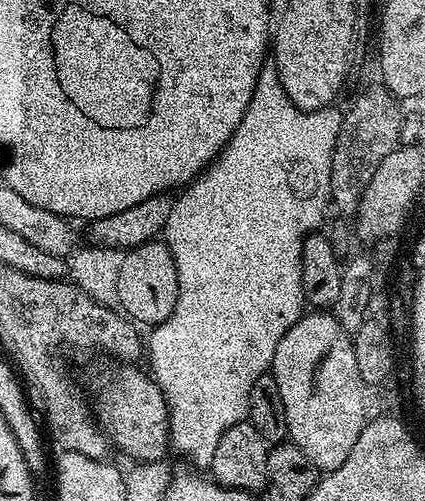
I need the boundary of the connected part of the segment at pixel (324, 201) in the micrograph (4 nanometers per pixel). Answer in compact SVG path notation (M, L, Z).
M266 59L261 65L261 74L255 83L255 91L251 95L251 103L239 123L239 127L233 132L229 144L221 150L219 156L212 162L209 168L200 174L184 190L180 198L174 200L171 207L171 216L165 224L163 240L169 246L175 259L175 271L179 275L179 299L175 303L175 311L163 323L152 326L150 337L147 337L147 357L149 353L148 372L151 374L157 386L163 391L165 402L169 408L169 440L185 457L194 461L192 464L212 466L215 447L219 447L219 439L223 439L223 431L238 425L246 420L249 415L249 396L255 379L259 379L264 373L270 372L275 347L279 347L279 339L287 335L300 317L306 312L307 302L303 295L303 283L301 282L301 256L303 255L303 243L310 233L320 230L321 220L325 217L325 208L331 205L329 188L331 187L331 159L335 151L337 136L341 130L342 110L337 107L316 109L315 111L303 111L291 103L287 91L283 91L283 83L279 79L277 65L271 59Z

